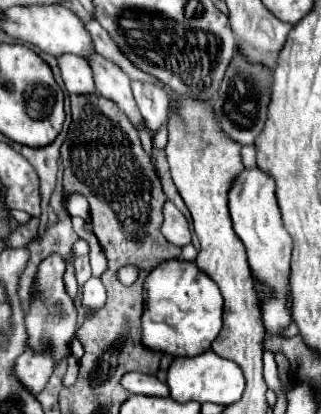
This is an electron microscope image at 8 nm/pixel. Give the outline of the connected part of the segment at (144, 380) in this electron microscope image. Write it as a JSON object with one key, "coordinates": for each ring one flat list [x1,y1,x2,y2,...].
{"coordinates":[[126,373,126,377,122,377,122,387,128,389,130,393,140,393,140,395,168,395,168,385,160,383,154,375,146,375,146,373]]}

